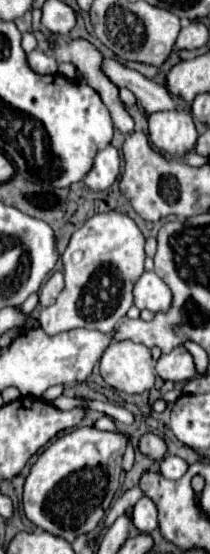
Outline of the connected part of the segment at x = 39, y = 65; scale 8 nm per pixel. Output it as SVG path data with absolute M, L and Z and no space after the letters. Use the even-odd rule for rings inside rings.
M36 48L28 54L28 64L36 74L56 74L58 72L56 58L50 52L44 52L40 48Z

